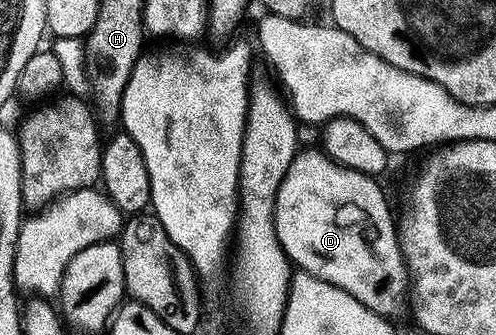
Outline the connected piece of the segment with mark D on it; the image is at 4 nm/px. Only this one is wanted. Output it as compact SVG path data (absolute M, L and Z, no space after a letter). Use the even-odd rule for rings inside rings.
M325 151L294 155L294 162L288 167L286 177L280 183L274 196L274 230L286 256L301 272L311 277L332 283L348 295L360 299L364 307L387 319L395 319L407 312L408 298L412 293L410 271L402 258L402 245L398 241L396 217L390 214L386 193L377 185L369 173L344 167L334 161Z

